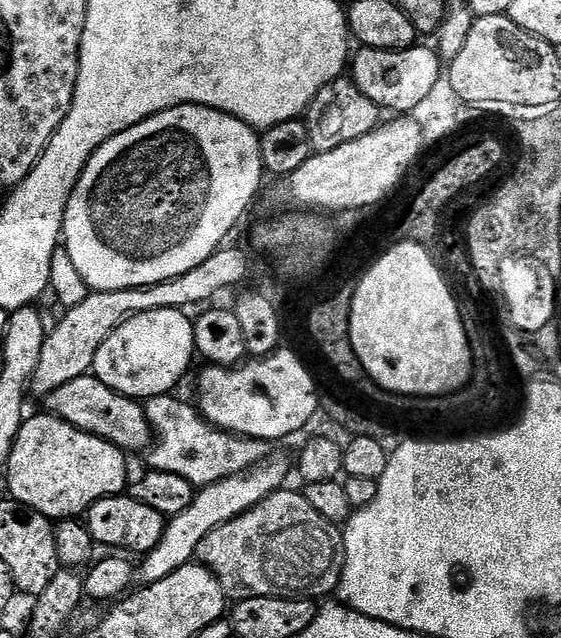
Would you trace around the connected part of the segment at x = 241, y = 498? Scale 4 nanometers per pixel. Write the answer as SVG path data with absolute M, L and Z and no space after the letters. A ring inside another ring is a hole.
M275 457L247 473L240 473L214 485L204 486L194 496L191 507L187 507L187 511L183 511L166 524L163 539L159 539L159 543L150 553L144 554L142 561L145 562L142 563L141 569L139 565L140 580L142 577L142 582L150 585L159 579L167 579L167 575L179 571L179 567L190 564L196 558L198 547L203 543L203 539L207 539L207 535L211 535L211 531L215 531L215 527L243 515L251 507L255 507L260 501L282 488L286 484L285 476L288 475L289 469L291 473L291 465L283 458Z

